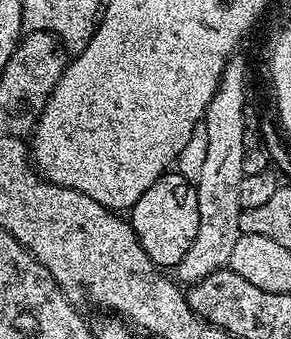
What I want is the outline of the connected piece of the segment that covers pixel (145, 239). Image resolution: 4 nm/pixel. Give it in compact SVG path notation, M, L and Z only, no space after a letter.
M169 171L158 178L134 203L130 210L132 230L138 235L138 243L157 267L174 267L190 251L194 235L198 235L198 195L193 182L186 180L181 173Z

